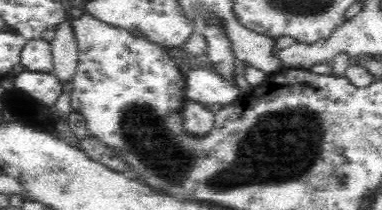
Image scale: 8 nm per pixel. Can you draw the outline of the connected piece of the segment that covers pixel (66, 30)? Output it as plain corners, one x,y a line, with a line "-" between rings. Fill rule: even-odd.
70,21
55,27
55,35
50,47
54,62
52,74
56,75
61,87
64,87
66,82
72,82
79,62
78,42
75,41
74,29

